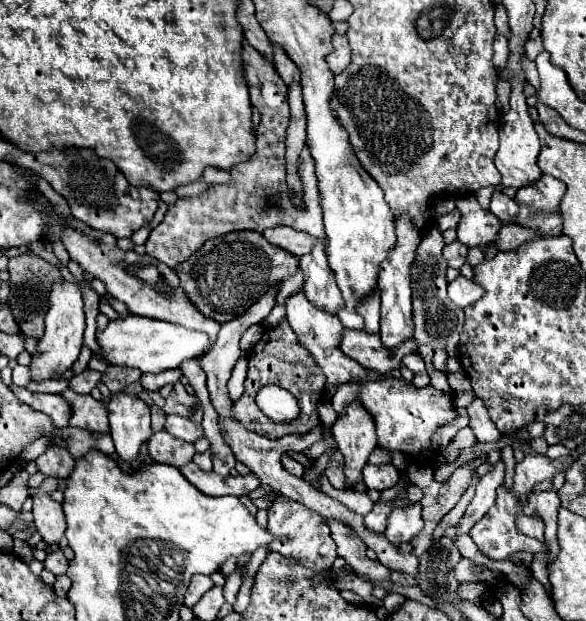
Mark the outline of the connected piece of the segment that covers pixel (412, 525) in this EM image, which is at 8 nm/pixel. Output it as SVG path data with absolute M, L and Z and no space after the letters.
M409 505L407 509L393 509L393 513L387 519L385 537L395 543L409 543L413 537L419 535L423 529L423 517L421 517L421 505Z

